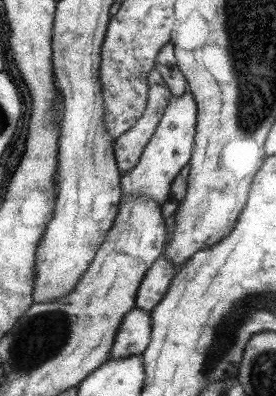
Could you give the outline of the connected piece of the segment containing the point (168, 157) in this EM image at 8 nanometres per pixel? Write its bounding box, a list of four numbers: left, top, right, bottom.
[120,89,196,207]

